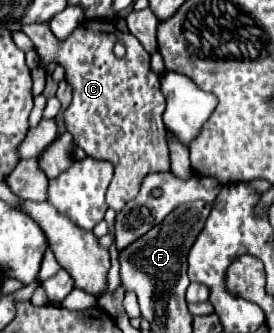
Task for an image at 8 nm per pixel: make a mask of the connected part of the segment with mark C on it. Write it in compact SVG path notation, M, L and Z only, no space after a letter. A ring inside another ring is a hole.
M88 19L66 39L58 39L48 21L24 25L22 31L34 43L44 65L56 63L64 67L66 81L72 85L72 103L64 111L66 129L86 155L114 163L114 179L108 187L106 203L120 213L122 207L138 195L144 175L170 169L162 123L166 101L160 93L160 77L150 71L148 51L144 51L134 35L118 31L112 19ZM114 43L126 47L122 59L114 57Z

